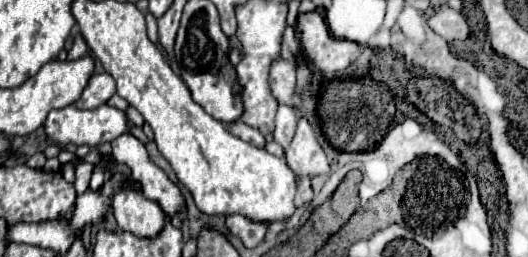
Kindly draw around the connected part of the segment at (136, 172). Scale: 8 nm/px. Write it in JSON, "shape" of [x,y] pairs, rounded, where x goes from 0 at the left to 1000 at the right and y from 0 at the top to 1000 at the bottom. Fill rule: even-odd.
{"shape":[[[244,498],[222,545],[210,553],[218,630],[241,638],[248,661],[248,693],[267,716],[267,747],[275,770],[294,778],[309,825],[328,840],[347,802],[347,763],[339,732],[313,685],[313,669],[294,646],[275,584],[275,560],[259,545]]]}

